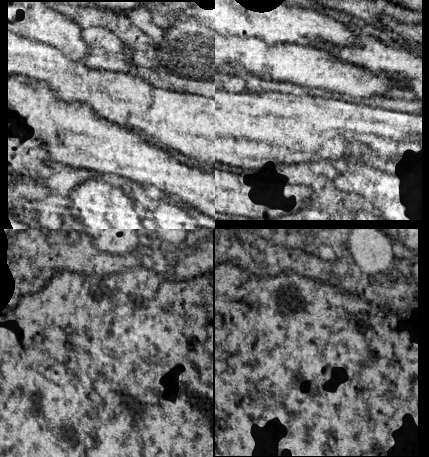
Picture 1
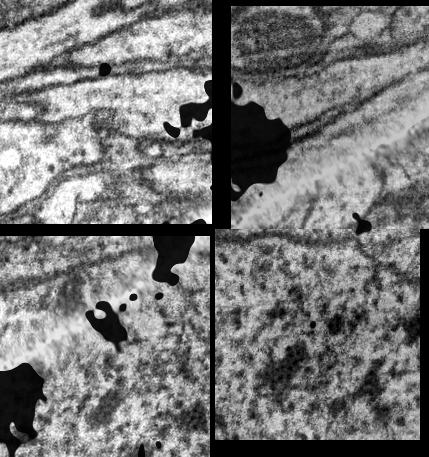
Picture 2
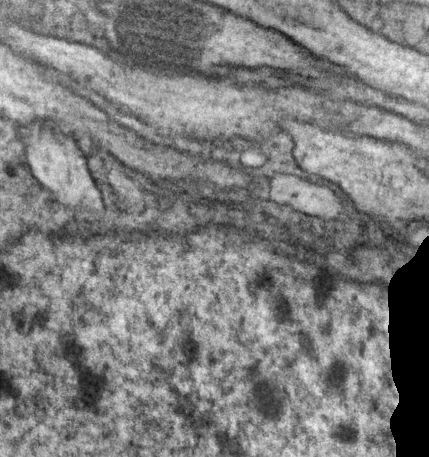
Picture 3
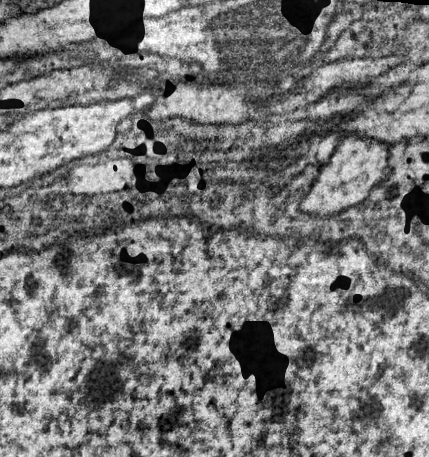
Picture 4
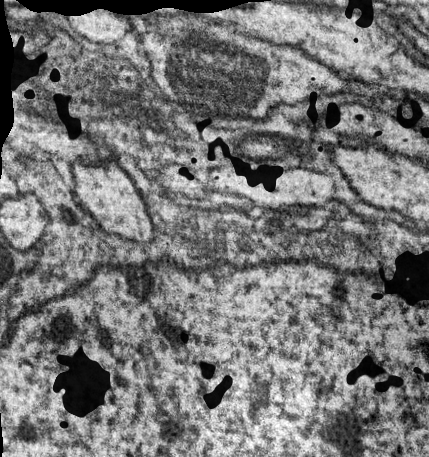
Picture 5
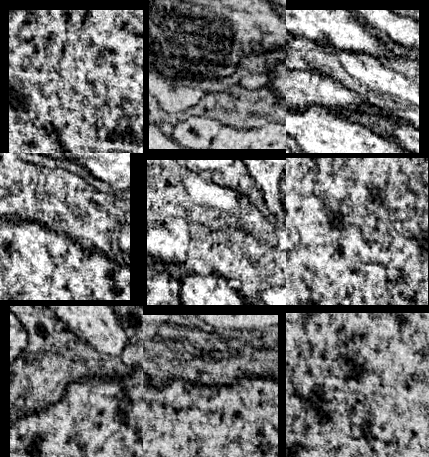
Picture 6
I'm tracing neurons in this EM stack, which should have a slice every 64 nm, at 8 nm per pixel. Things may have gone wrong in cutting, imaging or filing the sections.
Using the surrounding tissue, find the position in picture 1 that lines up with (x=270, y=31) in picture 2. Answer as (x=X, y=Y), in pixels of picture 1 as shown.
(x=200, y=49)

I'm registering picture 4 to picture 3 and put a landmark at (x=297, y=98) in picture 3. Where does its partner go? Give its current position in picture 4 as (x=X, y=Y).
(x=117, y=82)

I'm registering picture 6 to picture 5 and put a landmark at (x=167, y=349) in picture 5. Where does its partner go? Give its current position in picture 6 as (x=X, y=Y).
(x=421, y=166)

